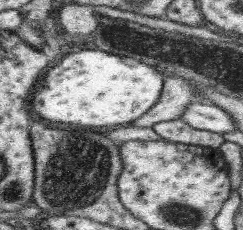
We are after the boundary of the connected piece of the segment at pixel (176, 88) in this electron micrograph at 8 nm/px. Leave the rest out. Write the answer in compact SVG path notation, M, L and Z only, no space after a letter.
M172 75L166 77L163 80L163 89L154 106L145 111L143 116L121 126L149 128L163 121L179 119L185 107L197 100L197 89L194 84L185 79Z

